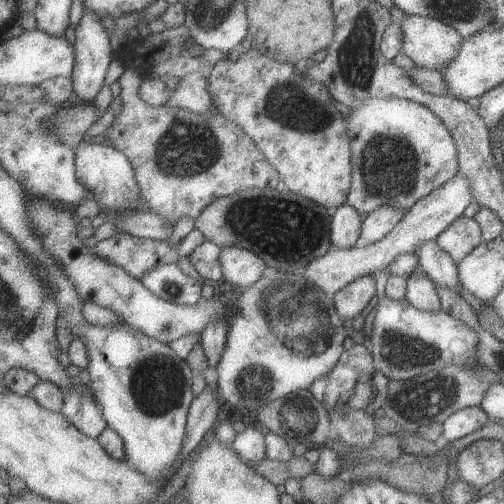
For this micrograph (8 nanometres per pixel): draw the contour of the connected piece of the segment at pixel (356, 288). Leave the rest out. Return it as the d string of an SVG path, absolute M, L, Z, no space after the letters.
M365 274L332 297L339 314L346 323L349 323L367 308L367 304L375 295L380 296L375 274L369 274L369 276Z

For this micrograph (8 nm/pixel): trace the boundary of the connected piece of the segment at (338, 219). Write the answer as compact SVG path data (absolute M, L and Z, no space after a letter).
M349 203L340 206L332 215L332 244L340 249L362 245L361 229L365 215Z

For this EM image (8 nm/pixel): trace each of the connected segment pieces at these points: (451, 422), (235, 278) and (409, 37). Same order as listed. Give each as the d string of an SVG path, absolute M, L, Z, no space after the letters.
M467 407L455 412L443 423L442 439L449 444L475 430L480 430L490 420L489 414L481 407Z
M241 247L222 248L221 262L225 281L233 291L257 284L269 268L261 256Z
M404 15L402 20L405 32L402 54L414 61L416 66L445 72L459 56L461 44L466 39L463 34L439 19Z

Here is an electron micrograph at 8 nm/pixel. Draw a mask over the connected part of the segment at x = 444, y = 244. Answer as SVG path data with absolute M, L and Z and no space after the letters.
M461 215L437 237L437 242L457 264L461 264L482 244L482 226L476 218L464 218Z

